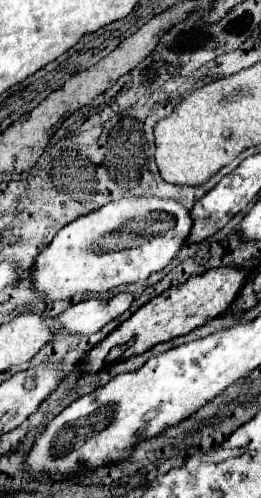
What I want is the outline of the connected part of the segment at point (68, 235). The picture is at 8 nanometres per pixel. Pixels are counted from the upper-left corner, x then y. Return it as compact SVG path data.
M122 197L118 201L106 203L104 207L78 217L70 225L66 225L54 241L38 255L32 279L40 295L46 299L66 299L76 293L92 291L108 291L112 287L124 283L136 283L148 279L150 273L164 269L184 245L192 229L192 215L190 211L176 199L160 199L160 197Z

